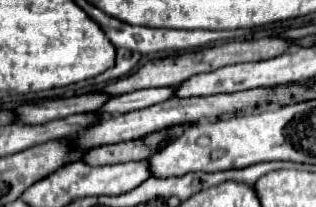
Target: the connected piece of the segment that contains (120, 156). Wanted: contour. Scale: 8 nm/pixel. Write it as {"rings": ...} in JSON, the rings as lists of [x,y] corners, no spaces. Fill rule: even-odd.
{"rings":[[[167,129],[161,133],[153,133],[141,141],[127,141],[127,143],[117,143],[117,145],[93,147],[91,151],[85,153],[83,161],[89,165],[113,165],[113,163],[149,159],[161,139],[173,139],[173,137],[175,137],[175,131]]]}

